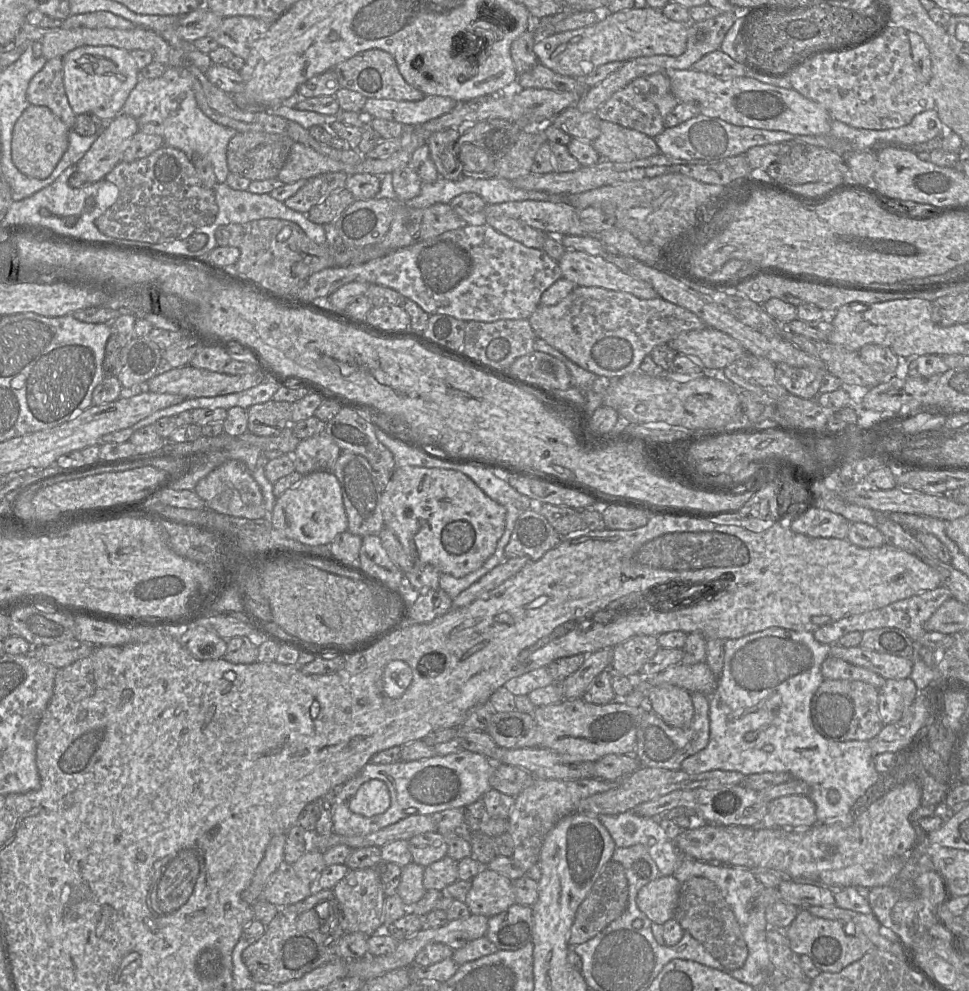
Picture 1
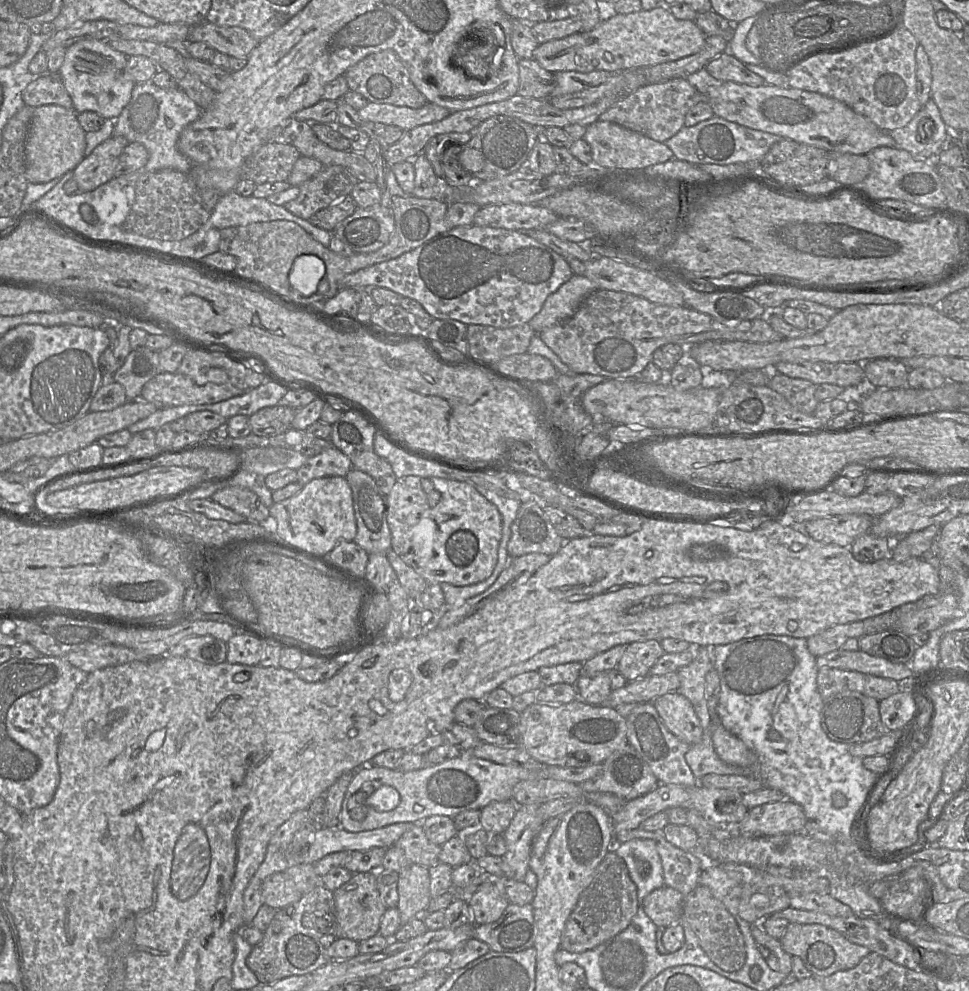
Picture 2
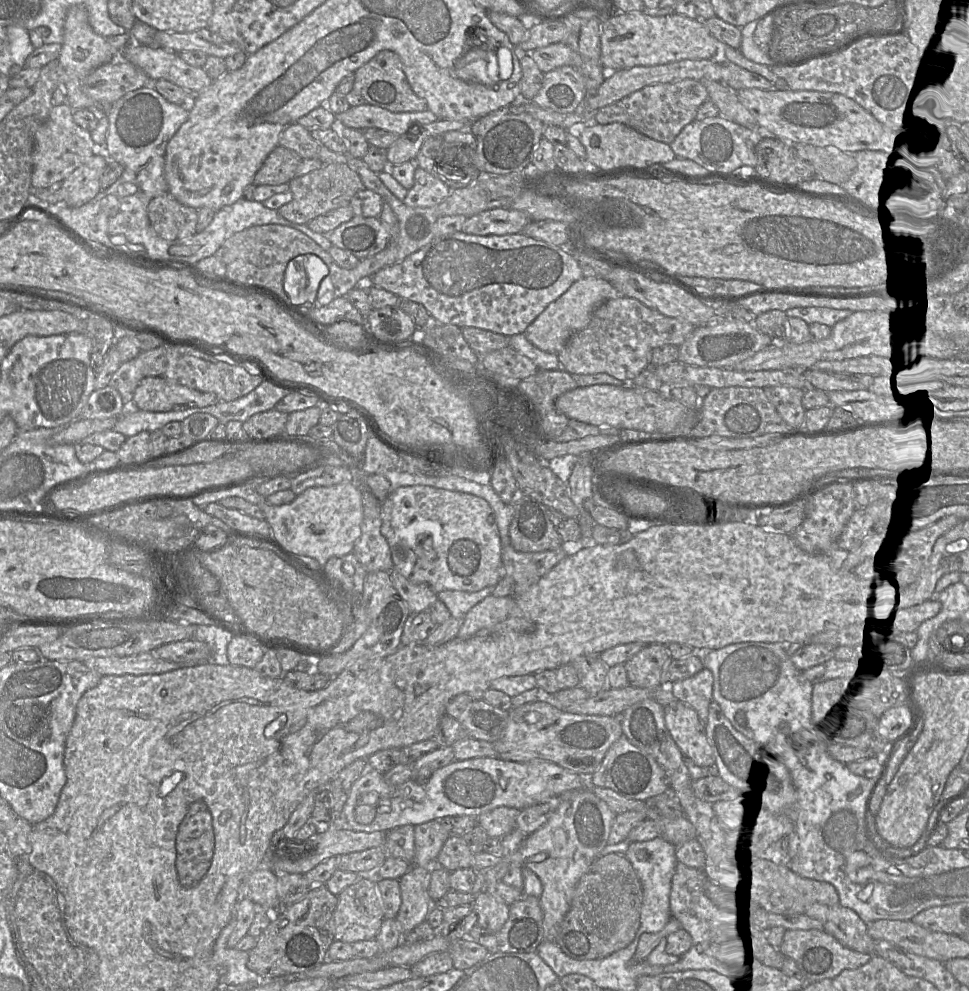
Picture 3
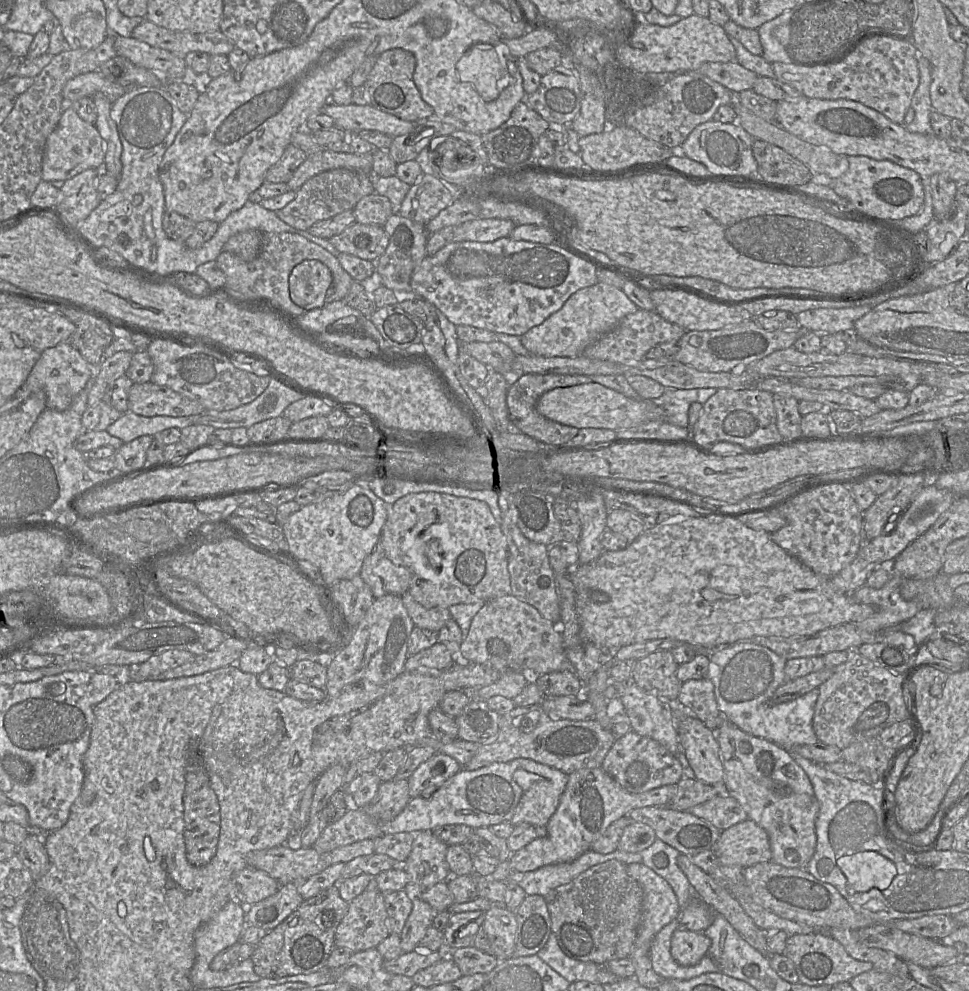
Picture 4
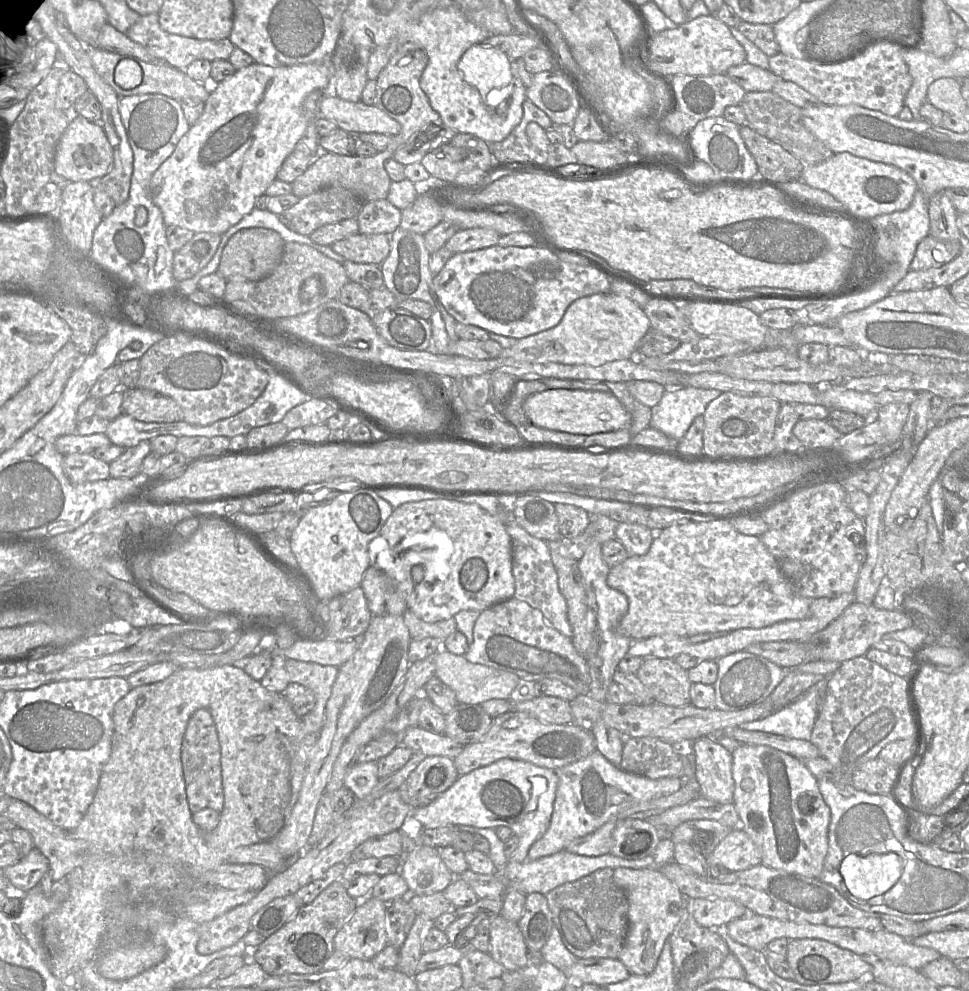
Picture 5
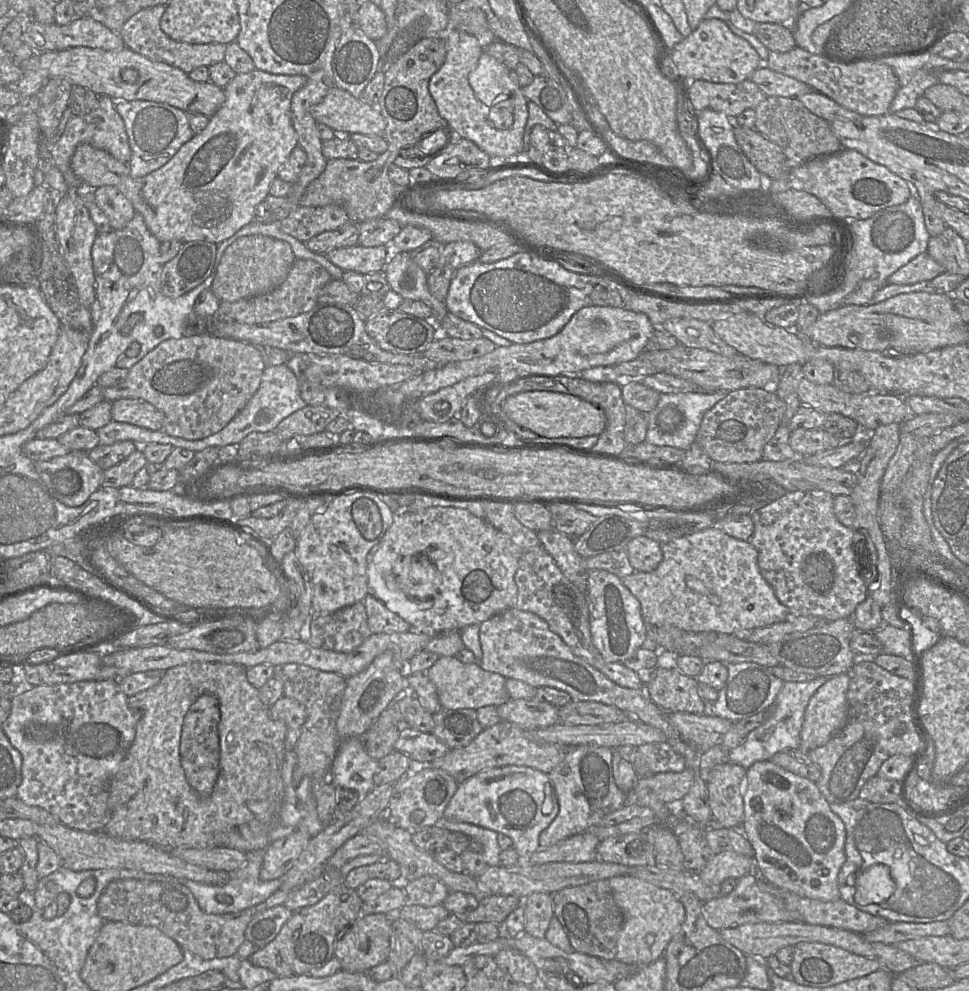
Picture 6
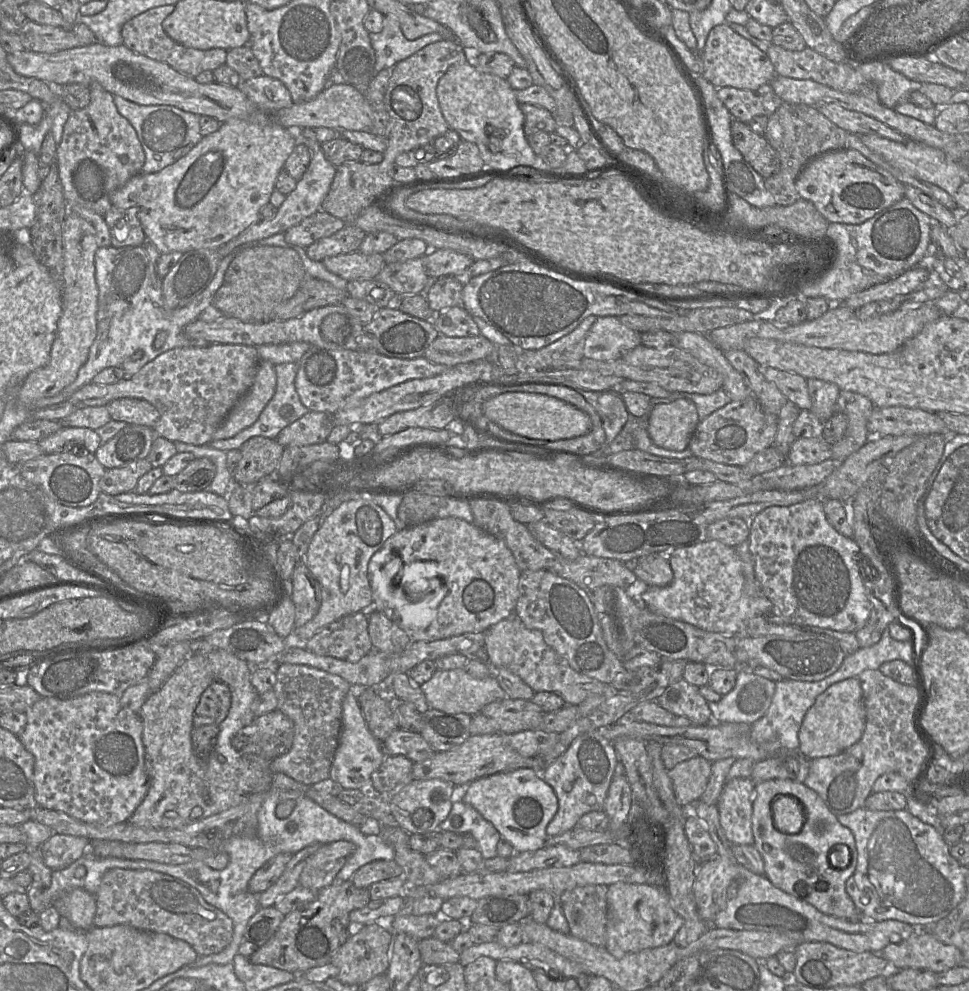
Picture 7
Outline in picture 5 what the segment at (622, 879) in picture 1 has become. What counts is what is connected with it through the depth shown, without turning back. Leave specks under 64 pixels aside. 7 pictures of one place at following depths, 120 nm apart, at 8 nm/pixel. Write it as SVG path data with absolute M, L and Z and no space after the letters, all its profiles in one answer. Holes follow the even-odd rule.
M602 868L549 891L545 896L563 945L578 959L617 959L628 934L629 903L613 877L614 869Z

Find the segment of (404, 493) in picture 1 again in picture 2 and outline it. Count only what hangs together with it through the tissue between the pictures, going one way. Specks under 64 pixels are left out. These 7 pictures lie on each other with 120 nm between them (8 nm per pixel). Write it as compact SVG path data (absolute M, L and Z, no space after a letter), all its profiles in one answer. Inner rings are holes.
M440 477L397 478L386 495L391 547L428 584L467 586L487 579L495 568L502 537L497 507L470 484Z

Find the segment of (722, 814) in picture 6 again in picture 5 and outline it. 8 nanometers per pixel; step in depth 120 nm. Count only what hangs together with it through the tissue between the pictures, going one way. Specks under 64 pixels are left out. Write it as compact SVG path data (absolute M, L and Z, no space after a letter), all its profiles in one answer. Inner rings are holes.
M713 736L699 737L684 747L689 745L695 755L695 778L700 785L701 796L721 804L733 803L735 784L732 774L732 753L717 743Z

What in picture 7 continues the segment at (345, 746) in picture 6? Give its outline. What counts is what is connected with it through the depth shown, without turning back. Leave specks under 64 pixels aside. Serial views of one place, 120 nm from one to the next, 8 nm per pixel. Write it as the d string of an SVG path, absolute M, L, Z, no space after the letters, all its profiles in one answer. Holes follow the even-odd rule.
M357 689L351 690L342 702L342 729L338 748L330 771L330 778L344 789L361 790L366 784L372 783L372 774L386 757L383 745L369 730L357 699Z

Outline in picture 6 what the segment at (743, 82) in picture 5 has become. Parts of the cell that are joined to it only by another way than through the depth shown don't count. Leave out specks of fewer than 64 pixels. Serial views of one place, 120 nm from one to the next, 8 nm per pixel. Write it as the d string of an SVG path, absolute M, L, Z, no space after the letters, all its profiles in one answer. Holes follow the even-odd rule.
M759 67L751 74L749 80L754 82L768 97L797 98L815 91L809 85L776 72L769 67Z

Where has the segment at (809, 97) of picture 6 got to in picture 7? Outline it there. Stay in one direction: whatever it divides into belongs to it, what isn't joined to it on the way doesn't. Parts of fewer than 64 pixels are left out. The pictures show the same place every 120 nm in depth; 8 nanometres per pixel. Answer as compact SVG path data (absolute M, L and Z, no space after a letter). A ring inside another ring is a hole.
M833 103L816 104L811 107L816 107L821 114L848 133L873 134L896 142L908 140L904 135L883 122L861 112L847 110Z

